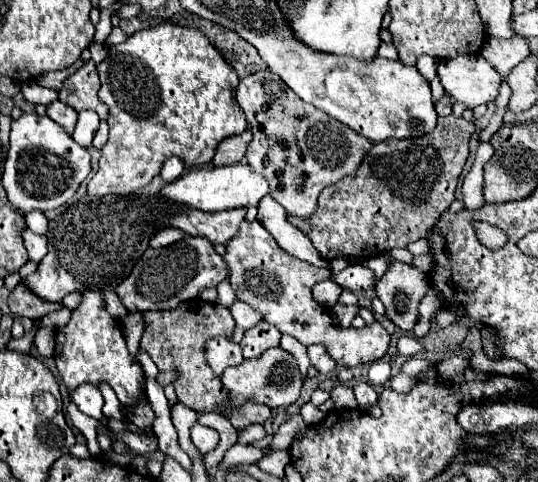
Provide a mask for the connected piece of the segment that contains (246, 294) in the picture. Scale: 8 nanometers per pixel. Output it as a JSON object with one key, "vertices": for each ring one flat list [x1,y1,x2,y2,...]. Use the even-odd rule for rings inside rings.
{"vertices":[[257,220,241,222,241,230,237,238,233,238,227,244,225,260,231,270,229,280,237,298,247,302,257,312,261,312,263,320,279,328,281,334,289,334,305,346,311,344,325,346,329,356,339,366,347,366,347,368,367,364,367,362,373,364,375,360,381,360,387,354,391,338,379,322,373,322,360,329,349,327,339,330,331,322,331,314,313,300,311,290,317,282,327,280,331,276,329,268,317,268,285,252]]}

